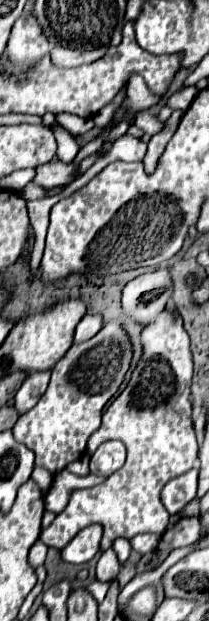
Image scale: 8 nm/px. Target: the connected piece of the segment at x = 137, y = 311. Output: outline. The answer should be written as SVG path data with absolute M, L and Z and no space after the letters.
M167 268L145 272L123 288L123 310L139 322L151 322L167 304L173 292L171 274Z

